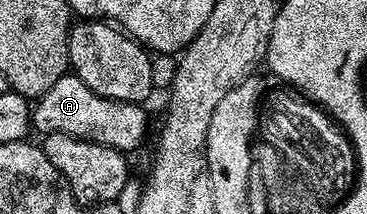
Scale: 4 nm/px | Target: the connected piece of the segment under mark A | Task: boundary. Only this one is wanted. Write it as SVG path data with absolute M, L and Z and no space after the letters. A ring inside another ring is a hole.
M69 74L58 78L58 82L54 82L54 86L50 86L50 90L46 90L46 94L42 94L32 104L32 128L40 131L41 137L61 132L79 140L98 142L119 152L132 154L148 132L148 116L144 110L144 104L102 98L94 94L94 90L90 90L82 78Z

